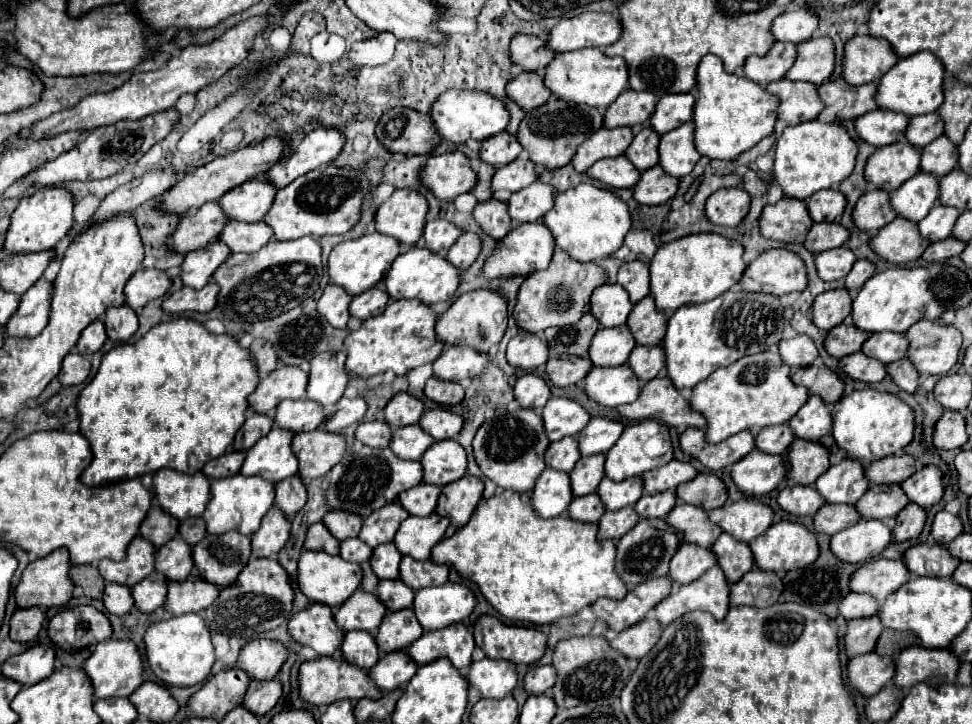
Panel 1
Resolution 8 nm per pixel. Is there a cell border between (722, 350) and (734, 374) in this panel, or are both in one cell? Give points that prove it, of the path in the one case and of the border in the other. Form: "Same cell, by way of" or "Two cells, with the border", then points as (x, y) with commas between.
Two cells, with the border (696, 385), (710, 377), (711, 373), (714, 373), (721, 367), (728, 367), (743, 357), (755, 356), (763, 353), (763, 351), (767, 351)

